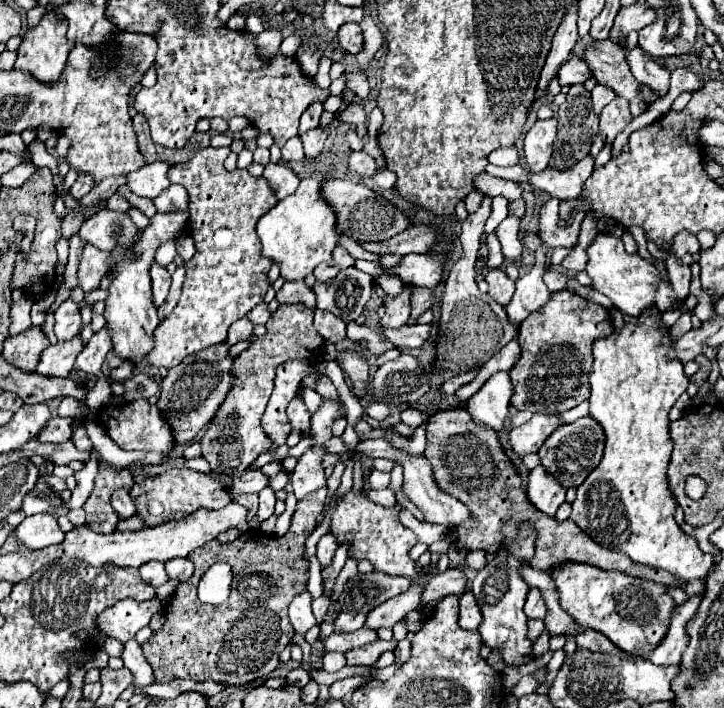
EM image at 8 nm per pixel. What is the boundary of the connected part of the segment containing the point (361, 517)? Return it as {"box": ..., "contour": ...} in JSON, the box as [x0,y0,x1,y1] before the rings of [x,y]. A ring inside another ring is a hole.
{"box":[332,491,418,581],"contour":[[[350,491],[340,499],[336,505],[336,511],[332,515],[332,533],[338,537],[338,541],[352,541],[352,547],[348,555],[356,559],[368,559],[376,571],[392,575],[392,577],[406,577],[414,581],[418,577],[416,573],[416,561],[408,557],[408,551],[418,543],[416,535],[406,529],[398,519],[398,507],[386,509],[382,505],[372,503],[364,493]]]}

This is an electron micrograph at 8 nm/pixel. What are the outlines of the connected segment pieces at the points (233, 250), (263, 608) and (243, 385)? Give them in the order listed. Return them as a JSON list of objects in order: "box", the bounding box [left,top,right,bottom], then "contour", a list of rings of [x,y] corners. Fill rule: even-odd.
[{"box":[146,147,278,369],"contour":[[[206,147],[206,149],[200,149],[188,163],[172,165],[168,171],[170,183],[182,185],[190,195],[188,233],[194,239],[196,253],[186,263],[186,281],[182,285],[182,295],[176,309],[154,331],[154,347],[146,355],[146,361],[152,367],[172,369],[188,355],[202,351],[206,347],[224,343],[228,335],[228,327],[234,321],[242,319],[258,303],[262,303],[270,287],[266,273],[272,267],[272,261],[268,261],[266,257],[260,257],[260,239],[256,235],[256,223],[270,207],[278,203],[278,199],[272,193],[268,181],[264,181],[264,177],[252,177],[246,169],[226,171],[222,165],[226,157],[228,157],[228,147]]]},{"box":[142,487,328,685],"contour":[[[322,487],[300,499],[292,515],[290,531],[282,537],[264,537],[258,529],[250,529],[232,543],[220,543],[214,539],[188,555],[196,567],[194,575],[174,591],[170,605],[164,611],[164,627],[142,645],[158,683],[168,683],[172,677],[190,677],[192,681],[212,677],[224,685],[246,685],[268,677],[278,667],[280,651],[294,637],[294,627],[288,621],[288,605],[306,589],[308,581],[310,561],[304,555],[306,539],[324,511],[326,497],[328,489]],[[218,561],[232,565],[232,593],[224,605],[204,605],[196,597],[196,585],[204,571]]]},{"box":[200,303,324,471],"contour":[[[302,303],[280,305],[268,319],[266,333],[262,337],[254,337],[252,345],[238,357],[234,357],[230,371],[234,385],[228,391],[224,403],[218,407],[212,421],[208,423],[204,437],[200,439],[202,457],[210,463],[214,471],[220,471],[220,467],[234,467],[236,471],[244,471],[262,451],[272,447],[270,437],[262,431],[260,417],[274,389],[276,369],[284,361],[300,359],[314,363],[322,355],[324,337],[312,327],[312,319],[314,313]]]}]

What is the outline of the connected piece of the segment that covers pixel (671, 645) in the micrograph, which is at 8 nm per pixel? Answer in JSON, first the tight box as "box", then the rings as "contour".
{"box":[650,595,702,665],"contour":[[[690,595],[686,603],[676,605],[670,617],[670,625],[666,635],[660,639],[656,649],[650,655],[650,661],[656,665],[674,665],[680,663],[680,657],[684,649],[688,647],[688,633],[686,633],[686,623],[694,619],[698,607],[700,607],[702,597],[700,595]]]}

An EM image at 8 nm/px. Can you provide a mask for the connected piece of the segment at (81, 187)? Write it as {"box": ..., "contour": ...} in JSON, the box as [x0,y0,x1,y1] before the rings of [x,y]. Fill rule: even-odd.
{"box":[70,175,94,199],"contour":[[[78,175],[76,183],[70,187],[70,195],[80,199],[80,197],[84,197],[92,187],[94,187],[94,185],[92,185],[92,177],[88,177],[88,175]]]}

